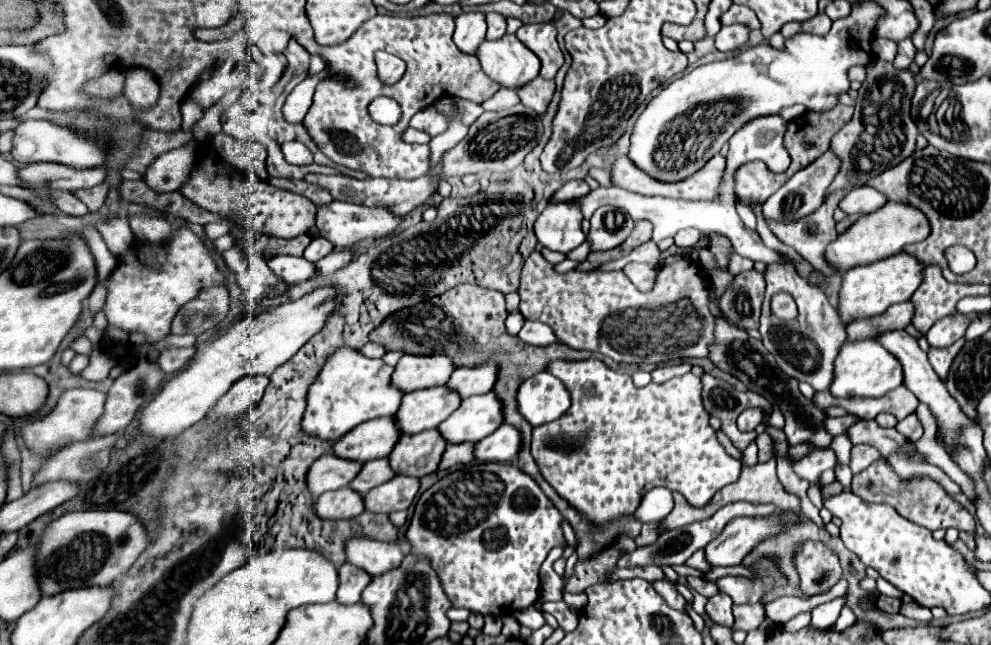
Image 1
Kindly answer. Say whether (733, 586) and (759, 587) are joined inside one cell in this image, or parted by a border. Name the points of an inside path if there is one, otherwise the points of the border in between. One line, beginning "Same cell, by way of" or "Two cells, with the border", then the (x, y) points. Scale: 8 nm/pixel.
Same cell, by way of (746, 592)

